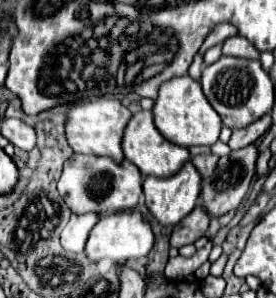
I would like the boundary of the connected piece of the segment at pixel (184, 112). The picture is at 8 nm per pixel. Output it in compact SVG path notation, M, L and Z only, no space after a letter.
M189 75L175 77L159 87L159 97L153 107L153 117L155 117L155 127L159 129L159 133L167 141L171 141L179 147L187 147L187 149L193 145L211 147L219 139L221 117L205 99L199 81L191 79Z

